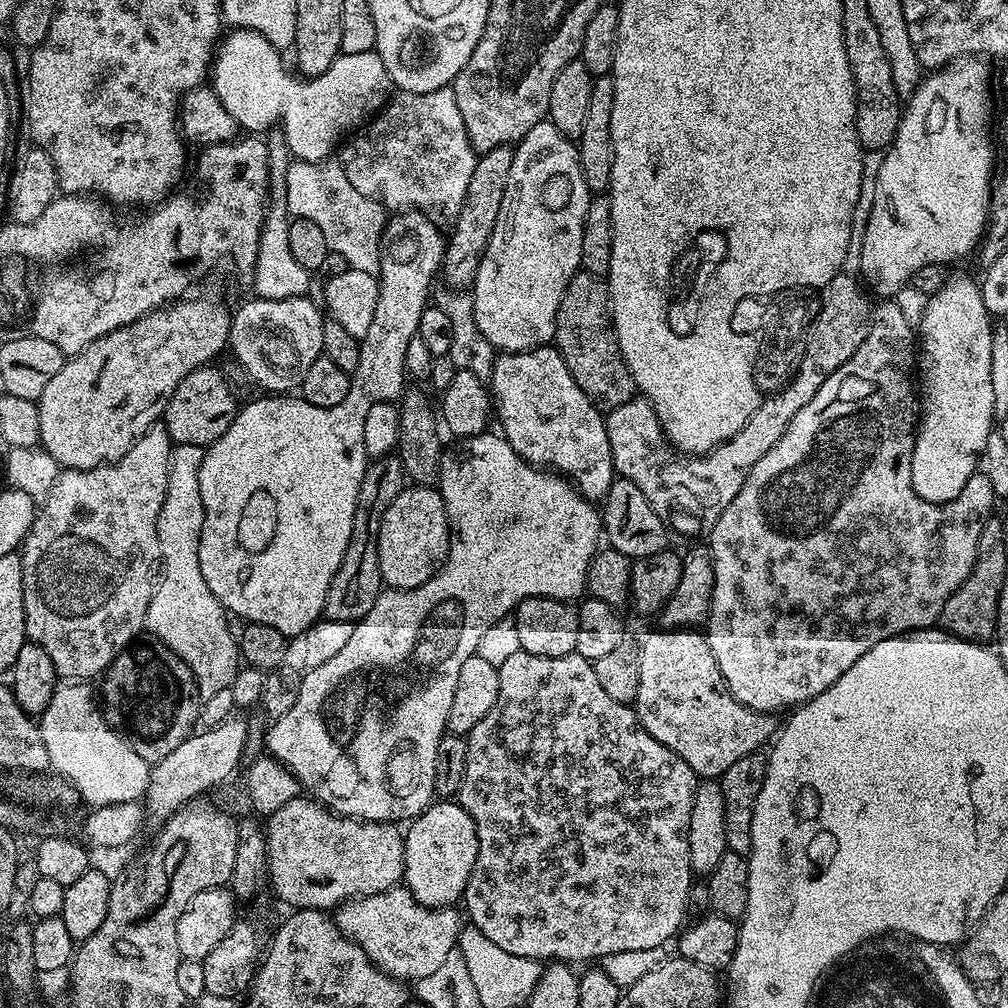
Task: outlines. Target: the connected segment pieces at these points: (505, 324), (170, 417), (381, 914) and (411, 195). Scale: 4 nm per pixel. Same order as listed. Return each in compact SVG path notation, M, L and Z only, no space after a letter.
M545 118L538 122L538 126L534 126L534 130L526 133L515 145L502 210L498 210L498 222L494 222L490 242L482 254L482 262L478 262L478 274L470 289L474 322L482 338L486 338L497 353L529 352L532 348L543 348L555 341L556 315L562 294L566 294L570 278L581 271L582 226L589 199L577 145L568 140L551 120Z
M216 366L196 368L182 382L178 382L178 390L170 394L170 402L164 408L162 423L170 434L173 445L199 444L207 446L214 443L234 422L238 411L236 396L230 385L224 381L222 373Z
M397 886L390 890L382 890L378 894L345 900L343 904L335 909L334 919L336 925L342 930L342 934L350 937L377 968L401 982L409 982L408 980L417 982L438 969L438 966L445 961L445 957L458 947L462 916L459 911L457 911L458 913L456 911L455 907L427 908L422 906L410 894L408 888Z
M447 87L430 90L426 94L400 92L393 95L379 115L343 145L338 160L343 164L346 178L350 178L354 190L358 190L358 194L366 194L366 198L377 200L385 209L415 210L441 221L452 222L462 210L466 186L470 186L470 174L474 174L477 155L466 134L466 122L462 122L458 102L451 87Z

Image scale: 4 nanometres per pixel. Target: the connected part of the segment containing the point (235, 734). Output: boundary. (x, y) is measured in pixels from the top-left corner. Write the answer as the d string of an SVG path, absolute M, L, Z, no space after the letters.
M243 715L228 716L218 726L197 731L185 738L182 746L170 750L166 758L162 758L151 769L148 777L148 789L144 791L142 801L149 821L163 822L175 812L195 801L196 796L219 786L236 772L244 755L244 742L248 733L248 722Z

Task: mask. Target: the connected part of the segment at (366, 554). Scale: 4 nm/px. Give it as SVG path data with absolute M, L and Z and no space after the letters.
M389 454L373 459L364 471L362 486L358 490L358 502L354 510L354 526L350 534L350 542L346 546L346 554L342 558L342 566L338 566L338 574L334 574L334 582L330 582L330 590L326 598L324 616L329 620L352 624L362 620L380 597L382 581L380 563L378 562L378 534L380 523L394 498L406 486L404 467L400 465L399 455Z

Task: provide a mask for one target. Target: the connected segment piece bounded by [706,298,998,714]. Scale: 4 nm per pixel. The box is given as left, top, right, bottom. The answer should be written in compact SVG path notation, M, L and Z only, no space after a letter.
M888 298L880 304L877 303L872 309L872 325L866 334L866 342L862 342L862 346L858 346L858 350L854 350L852 357L842 366L838 366L838 370L834 370L834 374L830 374L830 378L826 378L826 382L822 382L818 394L814 394L814 398L810 398L810 402L806 402L806 406L802 406L802 410L798 410L798 414L794 414L790 426L786 426L786 432L782 434L782 438L778 438L778 442L774 442L774 446L770 446L770 450L766 450L766 454L762 454L762 458L758 458L758 462L754 466L754 470L750 470L746 482L742 482L742 490L738 490L734 502L730 502L730 506L726 506L726 510L722 510L722 514L716 519L716 525L710 530L710 536L712 536L710 551L714 562L712 609L708 611L706 621L706 635L710 654L714 654L714 662L718 662L718 670L722 670L722 678L726 678L726 686L730 690L730 694L734 694L734 698L738 702L742 702L748 708L753 708L755 712L780 714L783 708L788 708L787 710L795 709L808 700L812 700L818 694L822 694L822 690L834 686L834 682L838 682L838 678L842 678L842 674L846 674L846 670L850 670L850 666L854 666L854 662L858 662L858 658L862 658L862 654L866 654L866 650L870 650L870 646L878 646L878 642L882 642L891 636L902 636L909 632L931 629L939 621L942 606L946 606L950 594L954 594L954 590L958 590L958 586L962 586L962 582L966 582L966 578L974 566L978 554L978 537L982 534L984 523L993 515L992 507L998 503L998 497L994 486L990 486L990 478L986 478L986 474L979 470L968 479L966 486L962 486L962 494L958 494L958 498L954 498L945 504L926 502L922 498L918 498L918 494L914 494L914 486L910 482L910 466L912 465L912 443L916 440L918 427L918 392L917 389L916 392L912 389L912 367L915 364L917 367L918 332L914 324L906 320L895 299Z

